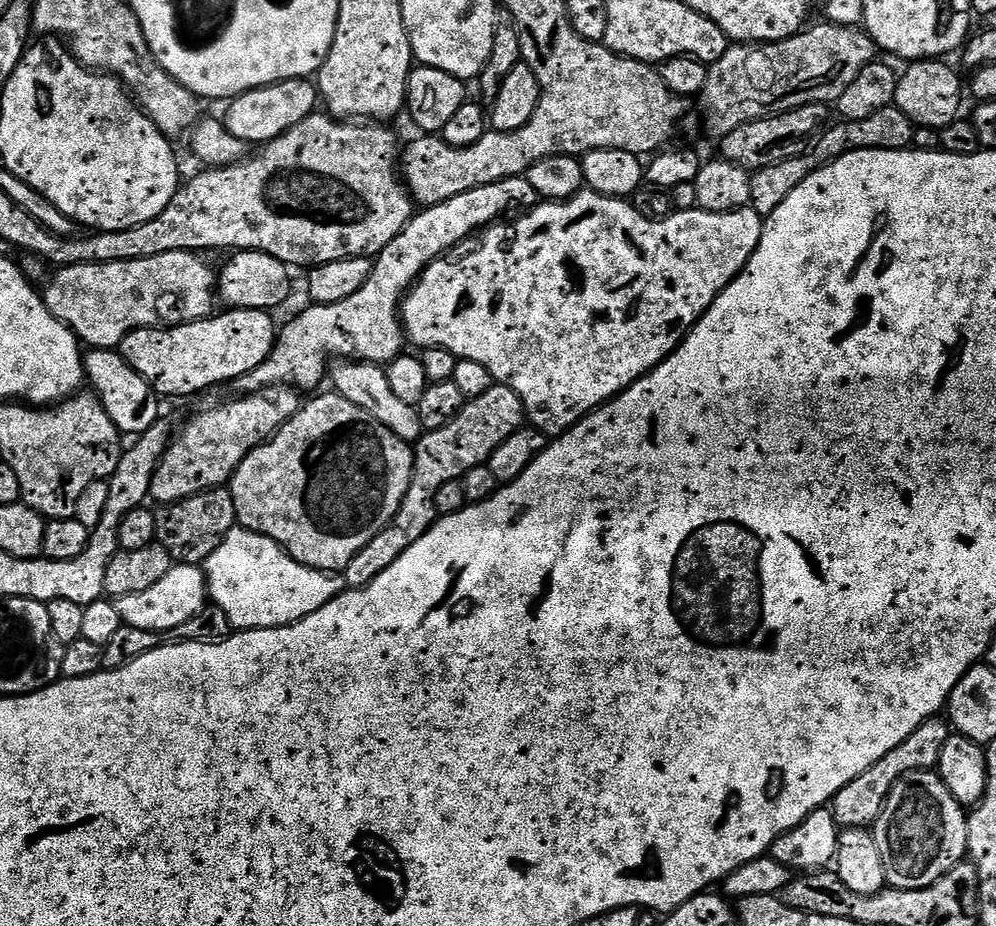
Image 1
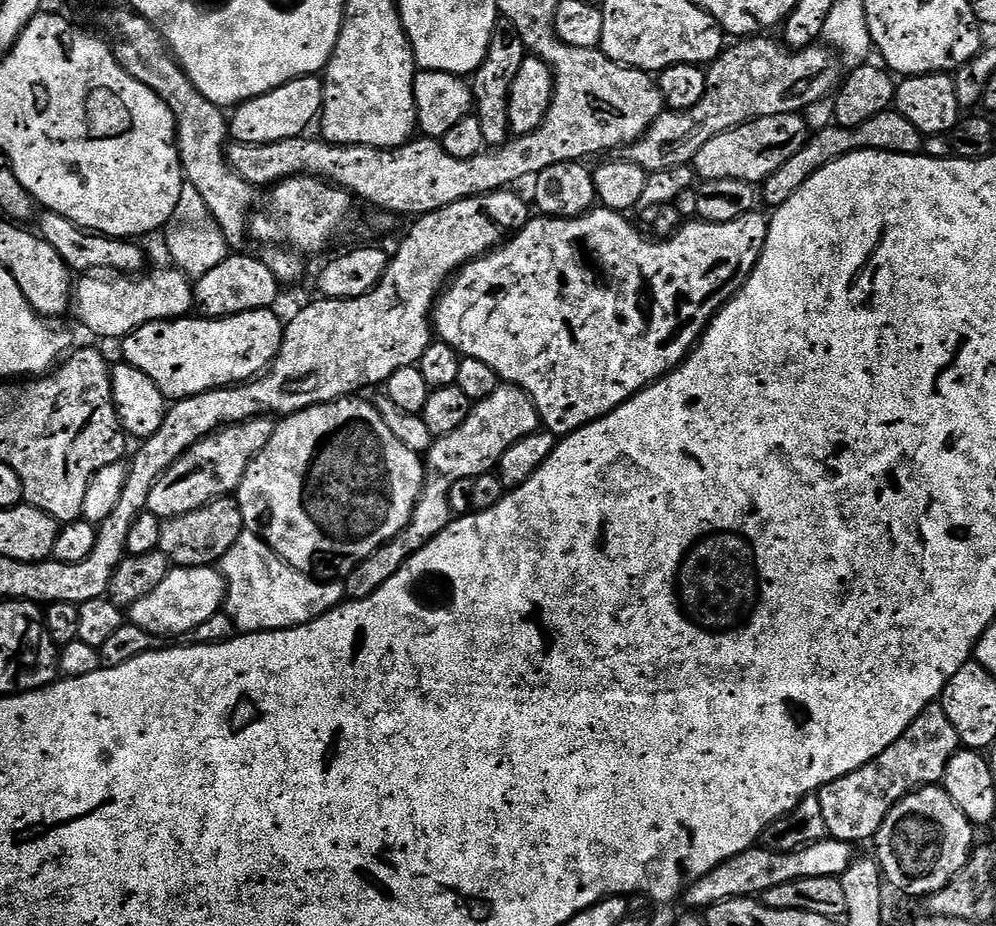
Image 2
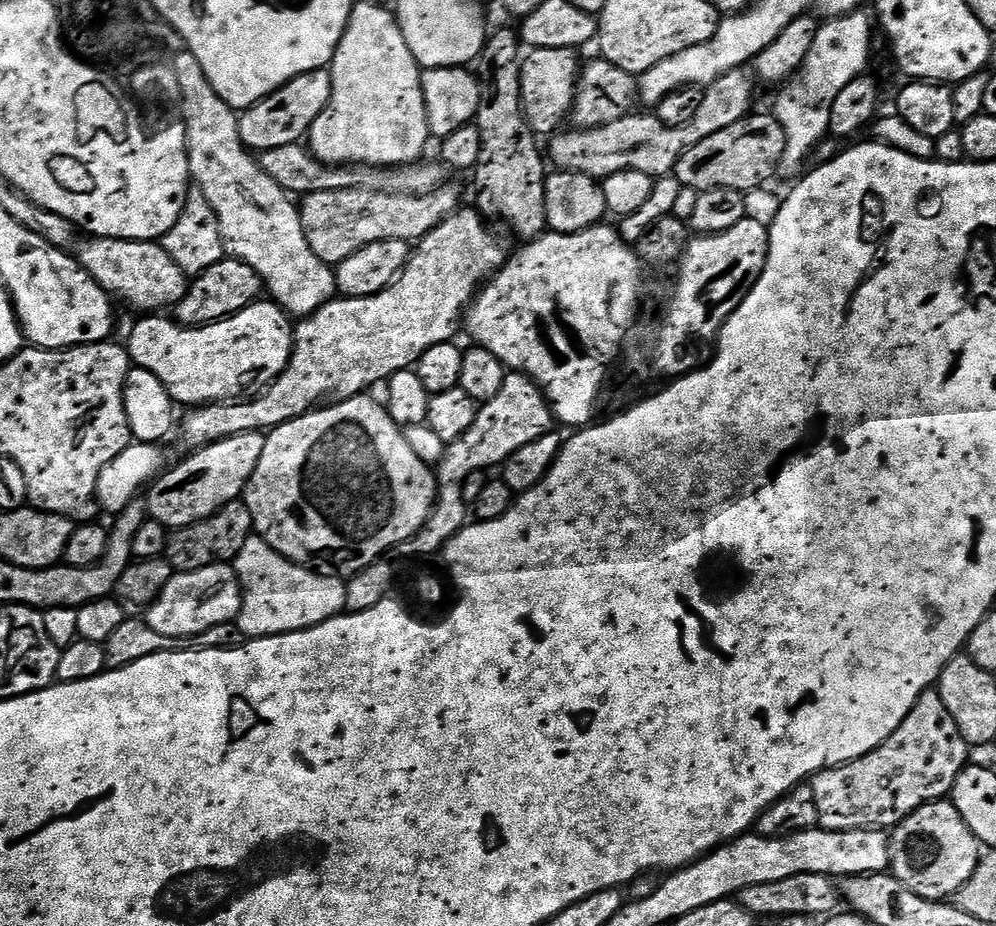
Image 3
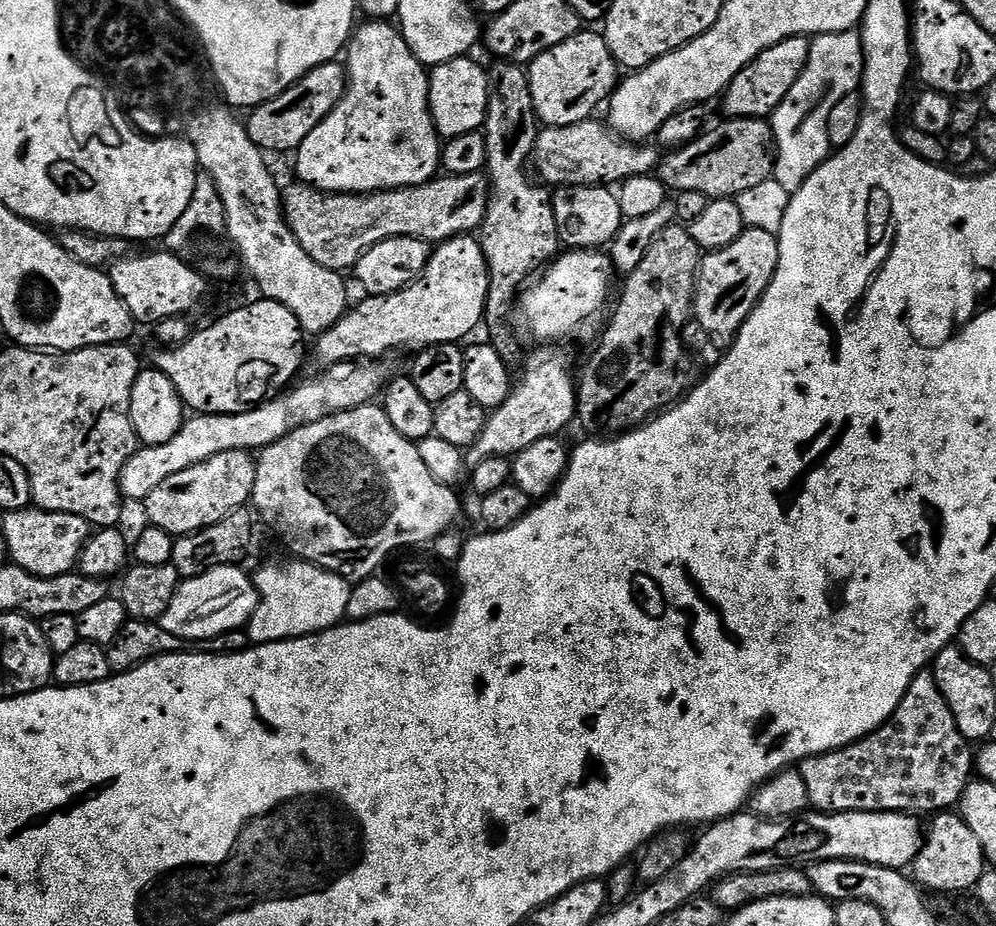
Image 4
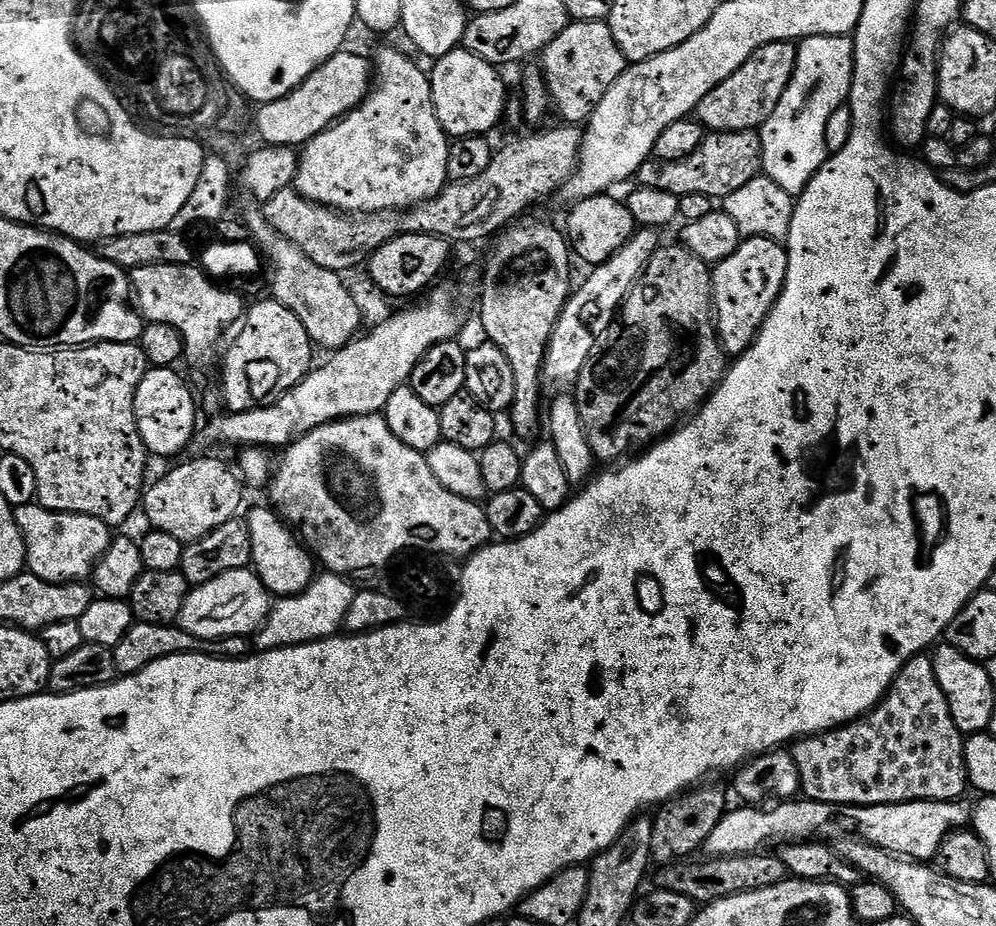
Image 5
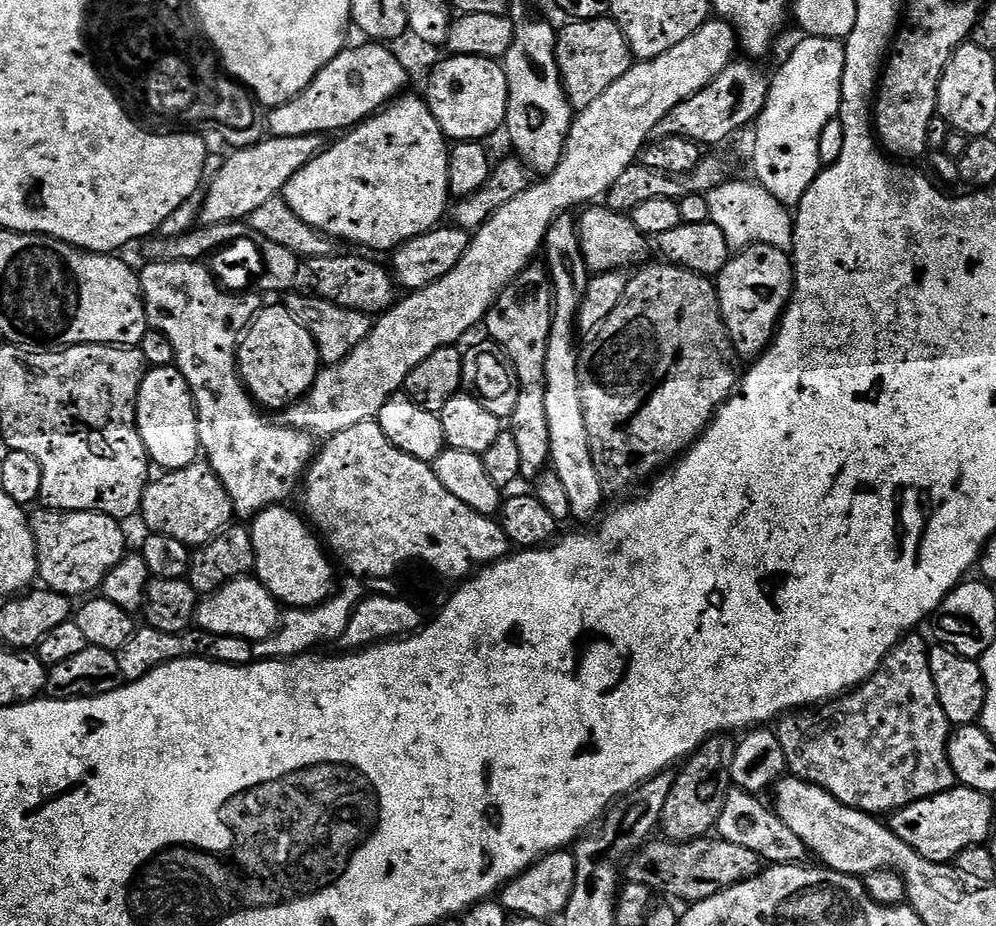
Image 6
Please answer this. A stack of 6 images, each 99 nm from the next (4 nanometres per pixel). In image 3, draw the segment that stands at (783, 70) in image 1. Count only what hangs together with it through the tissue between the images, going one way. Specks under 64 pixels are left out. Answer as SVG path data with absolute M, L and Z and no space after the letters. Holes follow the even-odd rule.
M747 67L735 68L704 88L704 101L702 106L698 106L698 114L682 126L666 126L655 114L629 114L606 126L576 128L565 136L557 135L551 141L553 144L546 148L546 156L553 169L586 174L601 182L622 170L642 170L642 174L650 174L654 178L670 176L675 173L678 158L682 158L686 150L698 146L698 142L710 138L710 134L718 134L718 130L734 126L734 122L743 120L753 111L752 99L756 96L756 88L757 77Z

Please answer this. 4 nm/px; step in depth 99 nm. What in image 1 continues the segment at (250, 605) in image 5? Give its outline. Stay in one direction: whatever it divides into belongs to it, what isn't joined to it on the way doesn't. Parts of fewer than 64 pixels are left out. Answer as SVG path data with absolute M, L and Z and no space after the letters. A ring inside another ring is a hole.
M176 564L170 574L166 574L166 578L160 579L155 586L150 586L150 590L142 590L142 594L119 597L115 606L126 624L138 630L166 634L182 626L182 622L190 622L190 618L203 612L208 599L208 582L204 579L203 567L195 564Z

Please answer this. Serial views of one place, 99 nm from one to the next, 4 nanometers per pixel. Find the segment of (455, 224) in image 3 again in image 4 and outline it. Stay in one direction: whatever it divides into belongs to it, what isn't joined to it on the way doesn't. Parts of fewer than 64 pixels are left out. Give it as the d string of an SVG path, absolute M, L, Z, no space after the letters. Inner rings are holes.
M475 235L455 236L442 241L432 249L426 270L410 286L389 296L368 296L360 305L349 307L348 313L338 323L319 333L316 356L321 365L341 364L347 360L376 360L384 358L387 352L399 348L423 350L435 344L460 344L467 341L476 327L483 325L488 311L490 274L486 254Z

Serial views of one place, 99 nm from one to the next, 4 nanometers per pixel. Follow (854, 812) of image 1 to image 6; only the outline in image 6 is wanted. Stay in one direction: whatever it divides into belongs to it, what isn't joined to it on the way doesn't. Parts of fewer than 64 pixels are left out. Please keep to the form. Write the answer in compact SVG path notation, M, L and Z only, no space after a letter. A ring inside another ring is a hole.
M920 634L905 635L888 651L876 673L860 687L811 710L793 711L775 725L791 775L826 790L838 802L877 818L957 787L956 775L948 761L950 725L930 674L930 644L916 635Z

